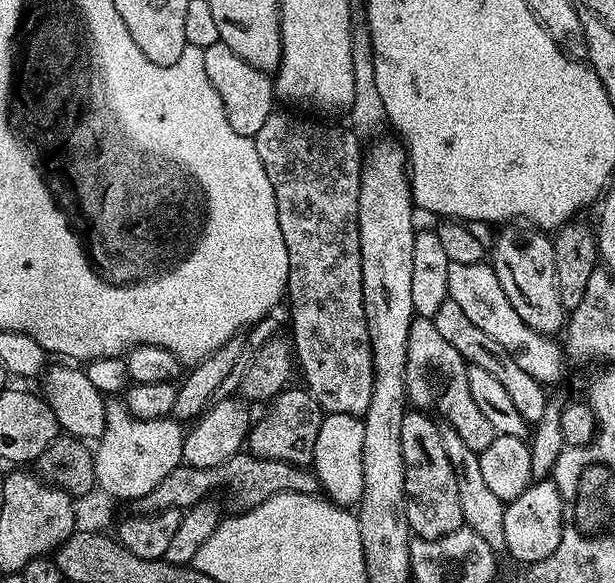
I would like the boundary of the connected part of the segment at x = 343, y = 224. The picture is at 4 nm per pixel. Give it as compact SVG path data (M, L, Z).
M273 112L266 120L266 124L262 124L261 130L256 134L254 139L258 148L258 156L262 156L262 168L266 168L266 176L270 176L270 188L274 188L274 200L278 204L278 228L282 228L282 240L286 240L286 256L288 257L288 289L286 291L286 306L288 302L288 310L292 313L292 334L290 333L290 341L294 351L295 361L298 363L298 370L304 373L303 385L308 391L316 397L316 402L320 409L329 414L355 414L363 416L368 408L370 408L370 398L372 396L372 341L368 335L368 325L366 324L366 316L364 315L364 301L362 300L362 256L360 255L360 237L356 231L358 224L358 196L360 195L360 163L362 161L362 142L353 134L351 129L343 130L340 126L323 126L323 121L312 120L316 122L307 122L304 118L295 118L292 114L280 114Z

